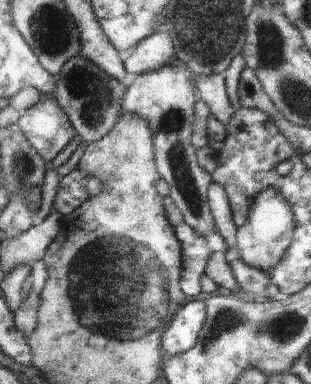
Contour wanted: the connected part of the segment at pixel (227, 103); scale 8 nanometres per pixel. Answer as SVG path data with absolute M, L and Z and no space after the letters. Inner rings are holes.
M166 29L156 30L144 38L122 63L131 76L122 98L122 110L139 115L151 129L157 172L169 185L169 196L181 212L183 220L204 238L209 233L219 231L228 250L235 249L238 227L232 217L227 193L197 163L196 148L191 145L195 120L193 106L200 99L210 108L211 116L208 118L206 129L209 140L215 147L219 147L227 136L225 126L230 123L235 110L226 91L224 75L195 75L187 64L174 54L172 38Z

